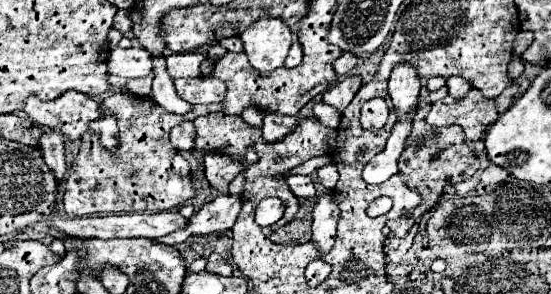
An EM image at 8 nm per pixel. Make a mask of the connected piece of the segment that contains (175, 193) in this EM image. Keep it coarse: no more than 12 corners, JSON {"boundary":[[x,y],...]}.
{"boundary":[[114,93],[118,147],[82,135],[68,215],[170,211],[196,195],[172,147],[184,117]]}

